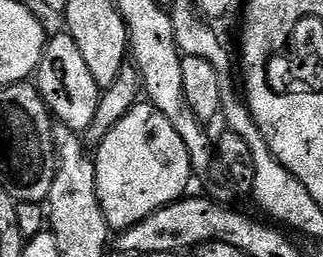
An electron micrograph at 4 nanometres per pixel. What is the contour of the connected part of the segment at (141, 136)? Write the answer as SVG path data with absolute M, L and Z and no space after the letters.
M149 102L132 105L96 145L92 159L96 170L96 198L100 202L100 210L104 210L107 226L115 233L123 232L148 214L183 199L188 192L186 187L189 186L190 180L192 181L188 149L183 139L176 134L175 127L168 122L164 114Z

